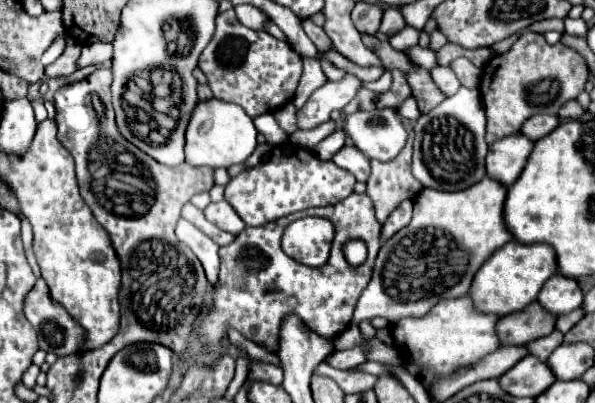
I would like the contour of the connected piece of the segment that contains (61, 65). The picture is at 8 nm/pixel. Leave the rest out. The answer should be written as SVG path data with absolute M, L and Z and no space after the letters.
M68 36L68 46L61 56L50 66L46 66L44 74L48 78L58 78L58 76L68 76L72 72L76 72L76 62L80 58L82 52L82 44L78 44L74 38Z

